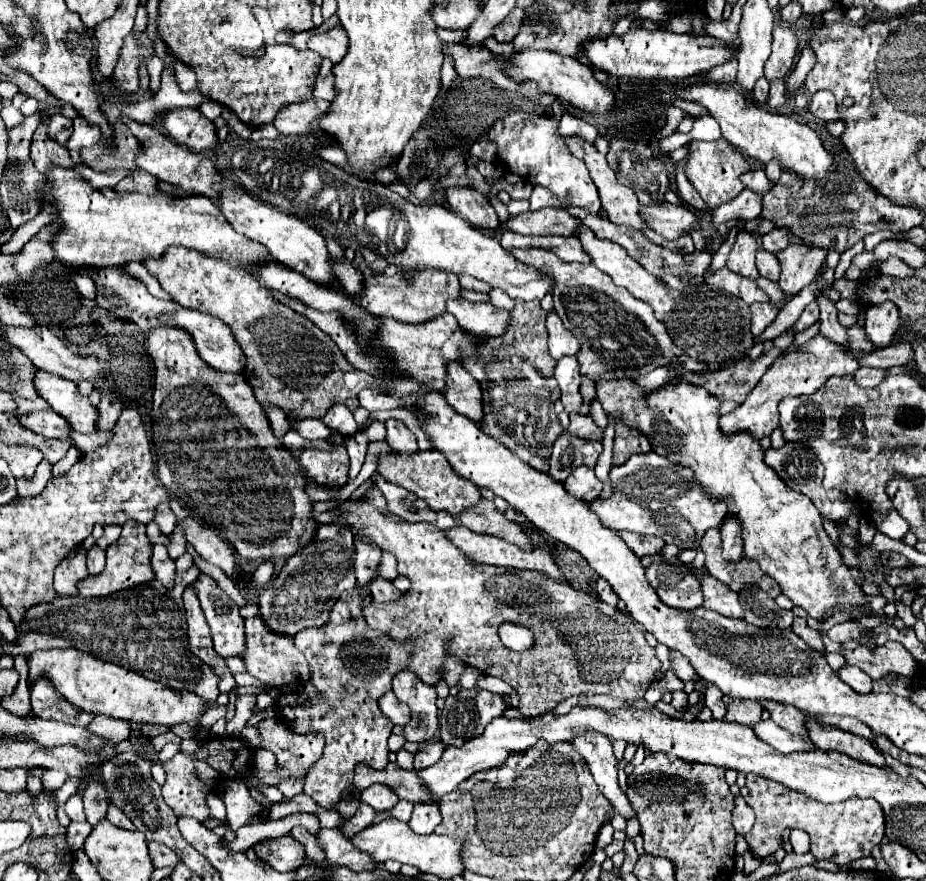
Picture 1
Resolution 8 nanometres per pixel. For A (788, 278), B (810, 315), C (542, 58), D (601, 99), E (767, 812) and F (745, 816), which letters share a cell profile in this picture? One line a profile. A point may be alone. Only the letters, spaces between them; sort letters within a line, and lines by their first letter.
A
B
C D
E
F

